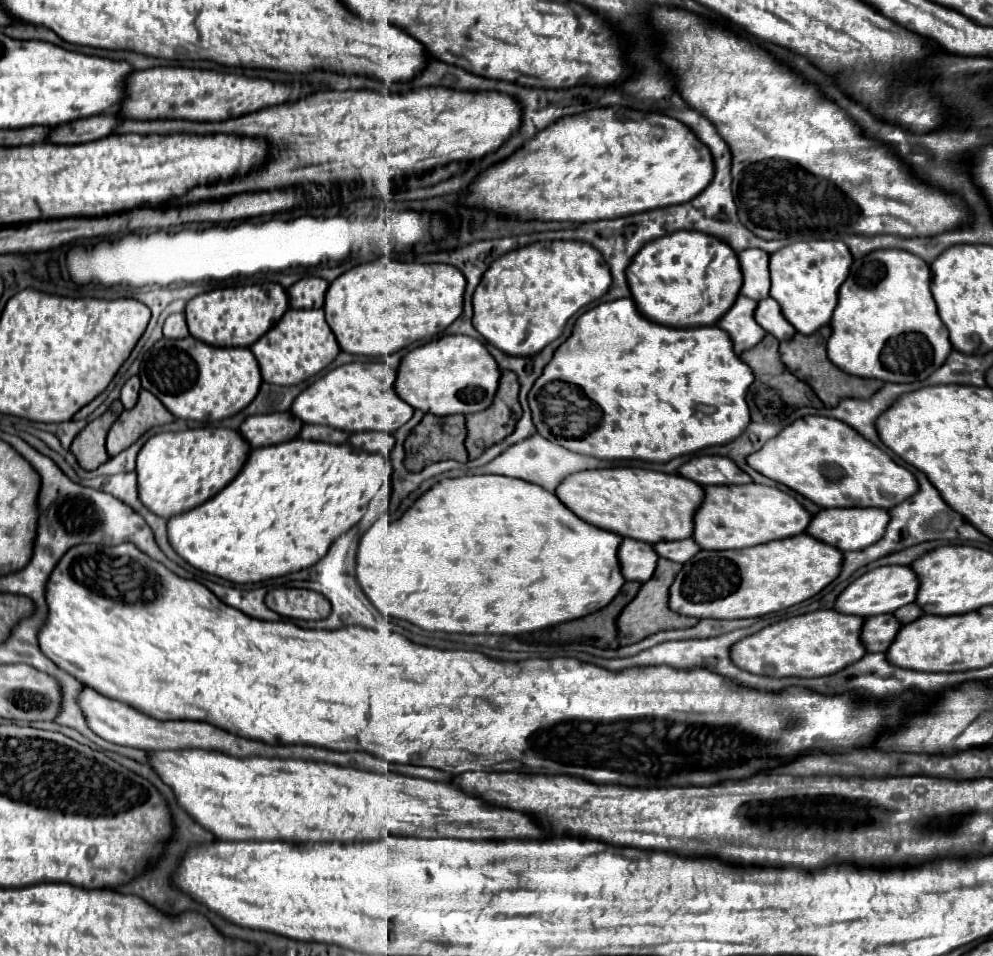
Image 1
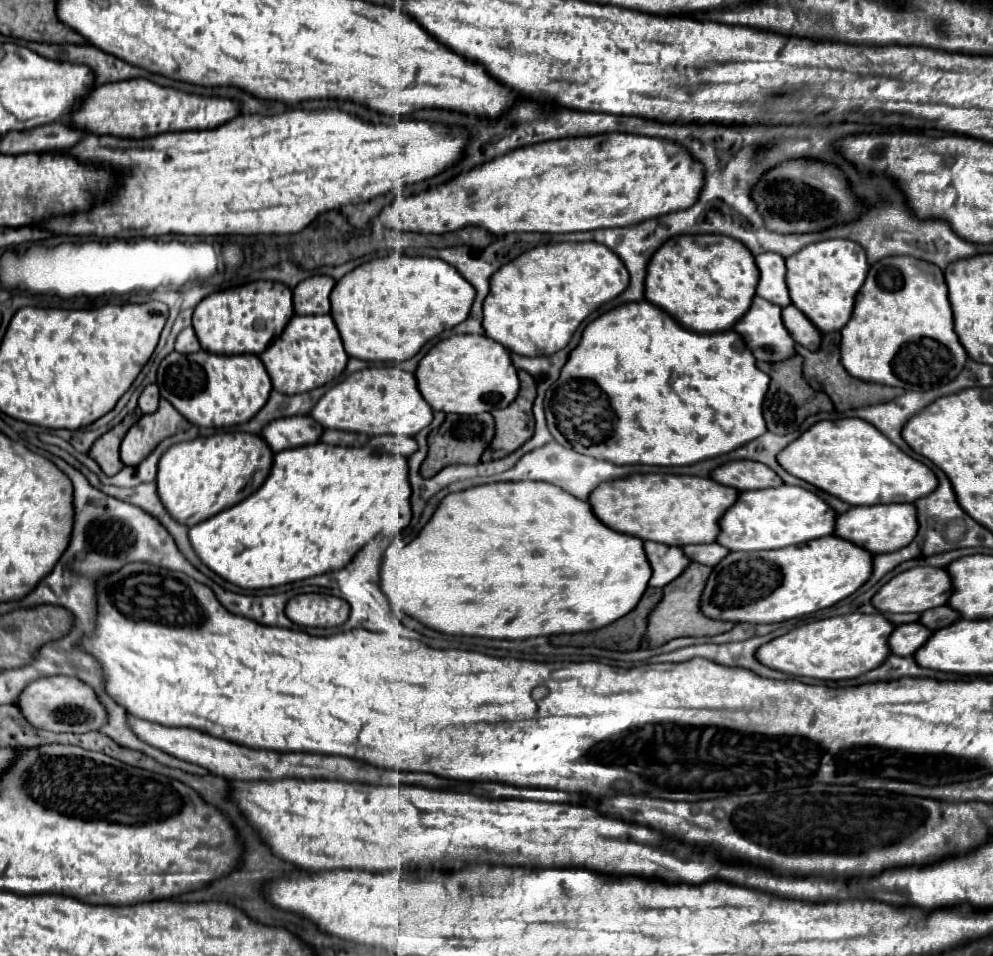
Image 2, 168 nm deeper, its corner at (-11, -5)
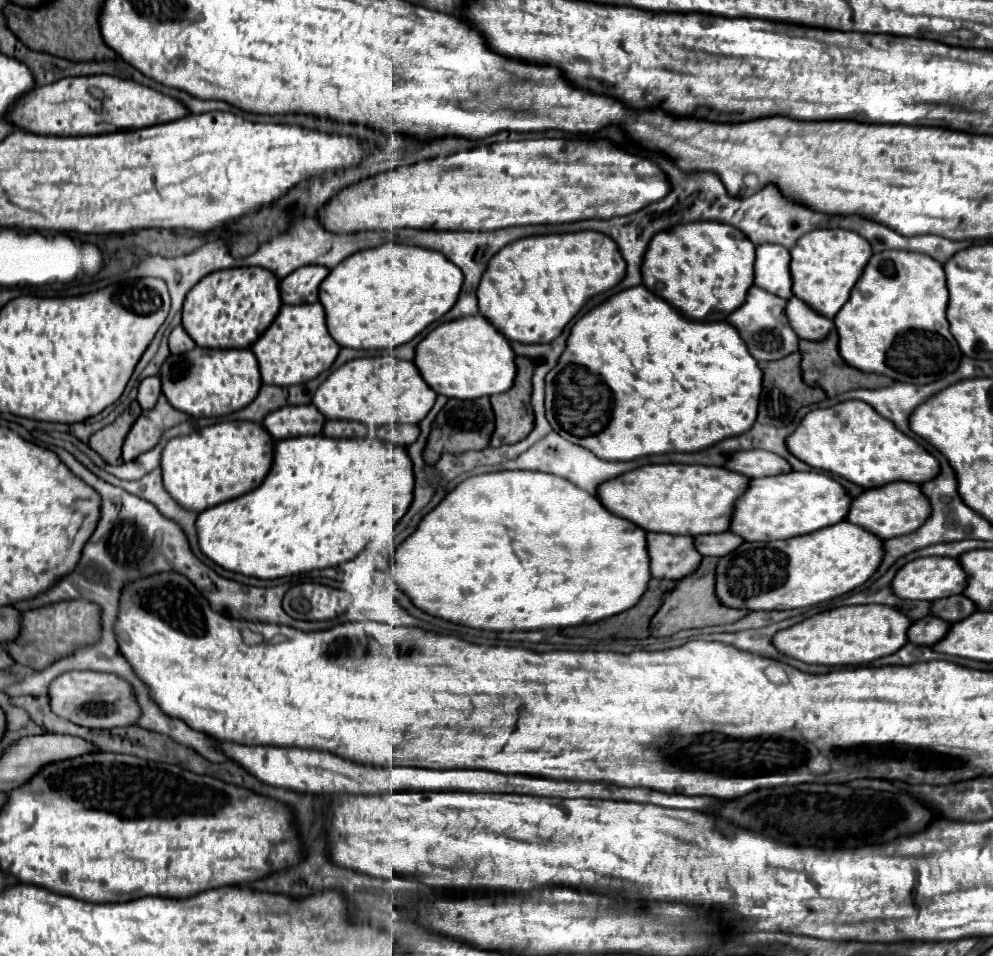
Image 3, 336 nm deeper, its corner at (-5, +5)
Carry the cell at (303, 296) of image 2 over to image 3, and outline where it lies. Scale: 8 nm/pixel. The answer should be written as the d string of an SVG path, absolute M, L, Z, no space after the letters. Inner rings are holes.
M306 265L280 281L280 299L286 305L318 301L318 285L328 275L322 265Z

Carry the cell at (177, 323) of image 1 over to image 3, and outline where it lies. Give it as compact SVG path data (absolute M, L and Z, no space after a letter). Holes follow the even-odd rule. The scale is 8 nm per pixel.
M180 325L172 329L168 343L170 343L170 353L186 353L196 347L196 343L190 339L190 335Z

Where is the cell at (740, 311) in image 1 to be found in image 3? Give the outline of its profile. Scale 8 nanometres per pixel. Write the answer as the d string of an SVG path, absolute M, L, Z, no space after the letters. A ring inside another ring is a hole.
M756 285L750 287L746 303L740 309L736 309L734 313L730 313L728 323L738 329L748 351L758 361L778 361L778 359L784 359L790 353L798 351L798 337L786 317L786 301Z

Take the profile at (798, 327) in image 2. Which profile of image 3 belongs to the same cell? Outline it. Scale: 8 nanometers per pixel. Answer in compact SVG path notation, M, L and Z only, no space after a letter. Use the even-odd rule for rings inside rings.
M792 297L786 307L786 315L790 319L792 329L800 339L808 341L822 341L834 327L834 321L816 313L810 305L806 305L802 299Z

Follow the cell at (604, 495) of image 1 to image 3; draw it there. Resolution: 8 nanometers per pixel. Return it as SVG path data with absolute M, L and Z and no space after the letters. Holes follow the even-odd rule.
M644 465L634 471L604 481L598 487L598 499L606 509L634 521L646 531L660 531L672 535L706 535L724 533L730 529L736 499L748 489L748 479L740 473L728 473L724 467L708 465Z

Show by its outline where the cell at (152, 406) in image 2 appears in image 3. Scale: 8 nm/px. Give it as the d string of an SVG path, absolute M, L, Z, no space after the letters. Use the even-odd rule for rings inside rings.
M146 377L140 383L138 389L138 403L142 405L142 409L152 409L160 397L160 379L158 377Z

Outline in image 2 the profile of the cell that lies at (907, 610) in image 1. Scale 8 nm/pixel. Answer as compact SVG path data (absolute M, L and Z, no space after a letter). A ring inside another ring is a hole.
M942 605L942 607L936 607L936 609L924 611L924 613L920 615L920 623L922 623L924 627L930 627L930 631L936 631L936 629L940 629L940 627L946 627L946 625L954 623L958 617L960 617L960 615L958 615L954 609L950 609L948 605Z

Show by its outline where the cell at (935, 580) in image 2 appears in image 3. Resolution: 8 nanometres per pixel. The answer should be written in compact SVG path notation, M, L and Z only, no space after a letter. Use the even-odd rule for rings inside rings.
M922 557L906 563L894 577L892 587L894 593L902 599L924 599L924 601L936 601L950 595L960 595L966 587L966 573L958 559L952 557Z

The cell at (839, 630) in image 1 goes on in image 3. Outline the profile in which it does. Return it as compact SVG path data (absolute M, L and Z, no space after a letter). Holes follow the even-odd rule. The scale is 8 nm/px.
M850 605L850 607L838 607L838 609L830 609L830 611L822 611L810 619L804 619L802 623L788 627L780 633L776 633L774 637L774 645L784 653L790 655L798 661L804 663L818 663L818 665L862 665L862 663L870 663L878 657L884 655L892 655L898 649L902 649L908 643L908 627L912 625L912 621L888 607L888 605Z

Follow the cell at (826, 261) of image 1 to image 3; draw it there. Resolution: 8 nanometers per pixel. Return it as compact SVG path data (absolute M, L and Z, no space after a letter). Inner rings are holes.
M814 229L798 239L790 249L790 255L794 295L806 301L814 311L832 319L848 301L854 283L860 279L868 259L872 257L872 247L864 237L848 229Z

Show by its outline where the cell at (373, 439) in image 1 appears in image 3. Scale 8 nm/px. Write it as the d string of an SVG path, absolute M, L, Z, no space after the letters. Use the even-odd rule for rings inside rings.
M384 425L378 429L378 437L384 441L392 441L396 445L412 445L420 435L418 425Z

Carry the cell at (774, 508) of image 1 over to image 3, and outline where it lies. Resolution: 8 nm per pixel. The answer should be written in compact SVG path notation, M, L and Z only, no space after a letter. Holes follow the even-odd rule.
M790 471L776 477L750 481L748 491L736 501L730 531L744 541L774 541L808 535L822 527L840 523L850 511L852 497L824 471Z

